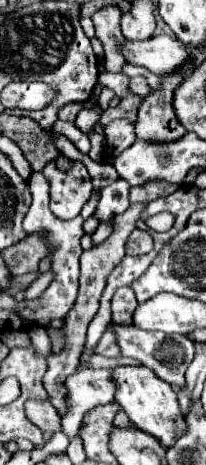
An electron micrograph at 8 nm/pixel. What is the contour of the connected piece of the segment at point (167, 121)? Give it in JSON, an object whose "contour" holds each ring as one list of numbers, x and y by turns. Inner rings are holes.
{"contour":[[165,77,161,91,153,91,139,105,139,117,135,123,137,139,173,141,183,137,185,129,173,111,173,95,179,85,179,77]]}

